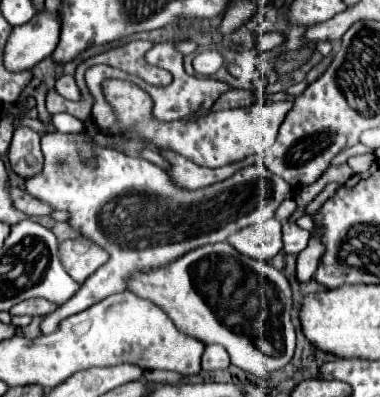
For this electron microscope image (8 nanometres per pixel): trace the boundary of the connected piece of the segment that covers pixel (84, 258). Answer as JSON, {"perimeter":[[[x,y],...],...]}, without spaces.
{"perimeter":[[[74,238],[74,240],[64,240],[60,244],[60,262],[64,270],[78,282],[82,284],[88,276],[92,276],[106,260],[106,252],[92,244],[86,238]]]}

